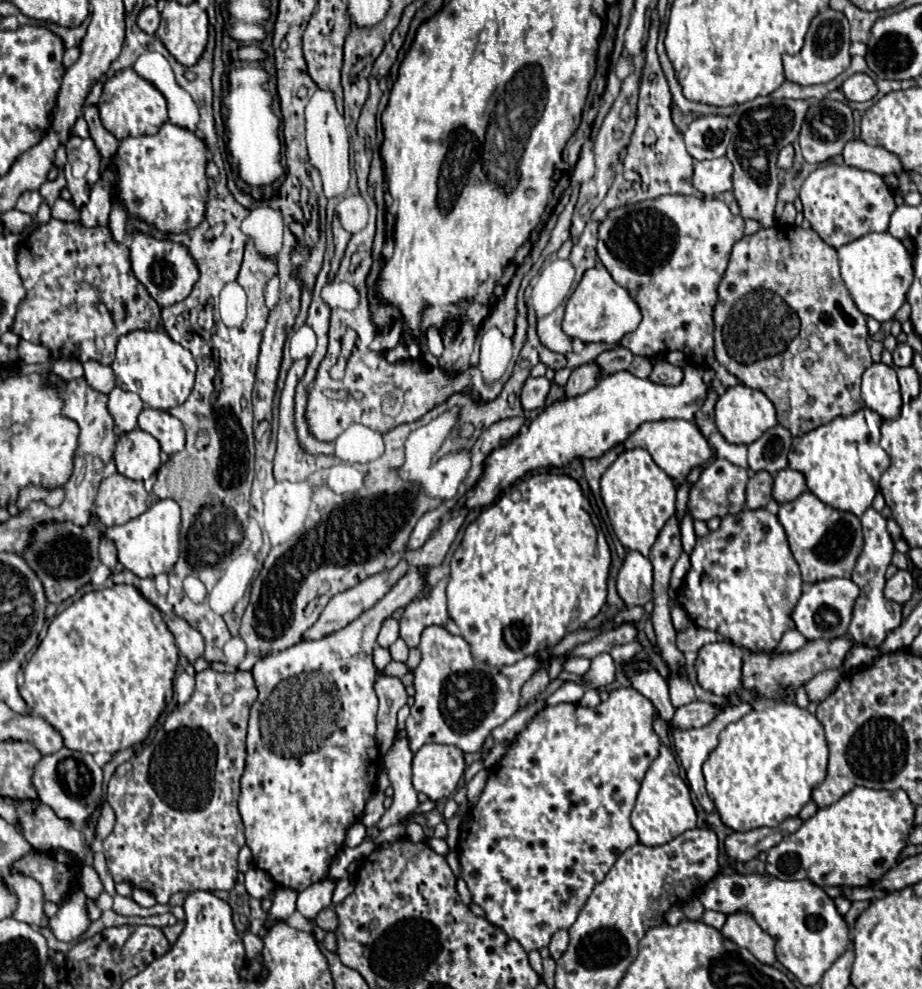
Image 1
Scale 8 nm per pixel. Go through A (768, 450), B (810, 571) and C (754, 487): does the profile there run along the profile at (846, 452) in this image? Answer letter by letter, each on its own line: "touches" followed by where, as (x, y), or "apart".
A: touches (789, 451)
B: touches (832, 506)
C: apart

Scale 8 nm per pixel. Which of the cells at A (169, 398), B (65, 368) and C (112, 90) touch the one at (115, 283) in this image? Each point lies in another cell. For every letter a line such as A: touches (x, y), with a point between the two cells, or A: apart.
A: touches (128, 332)
B: touches (69, 358)
C: apart

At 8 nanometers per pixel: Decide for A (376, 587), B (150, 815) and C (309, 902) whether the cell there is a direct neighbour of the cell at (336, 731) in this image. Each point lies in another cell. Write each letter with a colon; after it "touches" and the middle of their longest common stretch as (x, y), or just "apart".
A: touches (361, 613)
B: touches (240, 782)
C: touches (311, 884)

